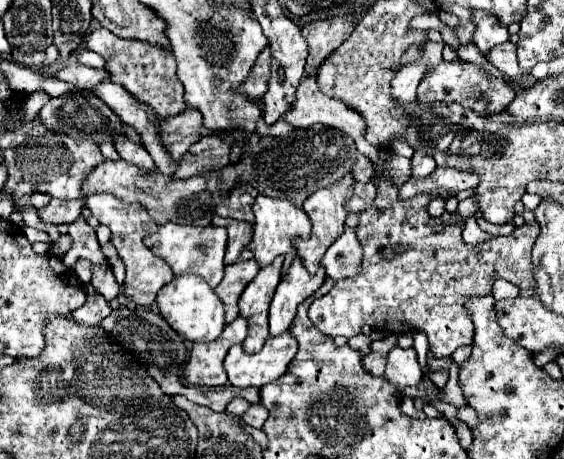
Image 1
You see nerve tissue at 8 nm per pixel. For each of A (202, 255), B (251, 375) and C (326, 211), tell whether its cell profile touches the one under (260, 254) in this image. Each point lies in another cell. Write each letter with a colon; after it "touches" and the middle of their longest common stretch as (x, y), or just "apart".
A: apart
B: apart
C: touches (311, 229)

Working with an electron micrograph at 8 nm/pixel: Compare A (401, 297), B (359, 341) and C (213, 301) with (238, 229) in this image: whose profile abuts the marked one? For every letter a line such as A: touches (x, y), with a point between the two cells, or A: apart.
A: apart
B: apart
C: apart

